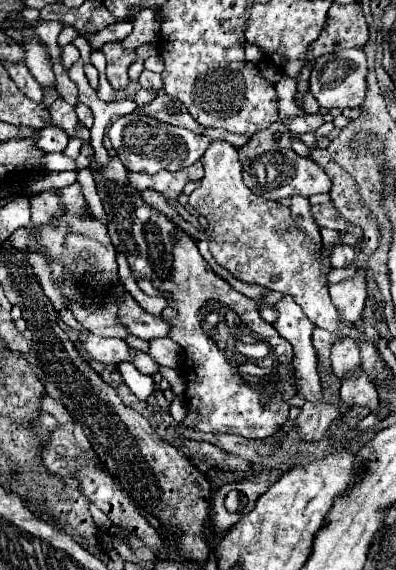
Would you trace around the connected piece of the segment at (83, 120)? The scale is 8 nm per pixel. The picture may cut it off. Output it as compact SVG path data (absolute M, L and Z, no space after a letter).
M79 102L75 106L75 111L79 118L79 122L90 129L94 123L94 115L91 109L88 106L84 105L83 103Z

